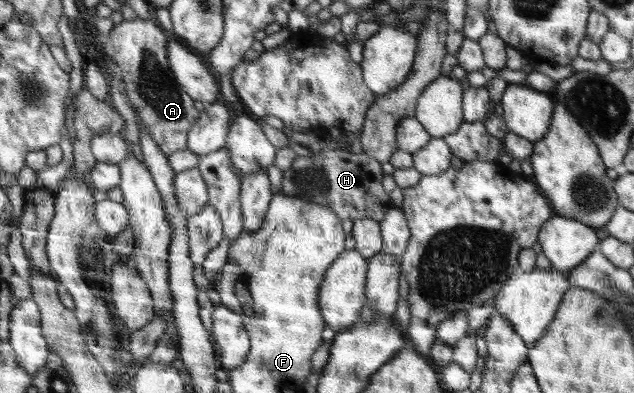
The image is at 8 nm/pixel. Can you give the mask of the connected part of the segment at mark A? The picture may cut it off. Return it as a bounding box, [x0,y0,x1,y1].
[103,19,200,156]

